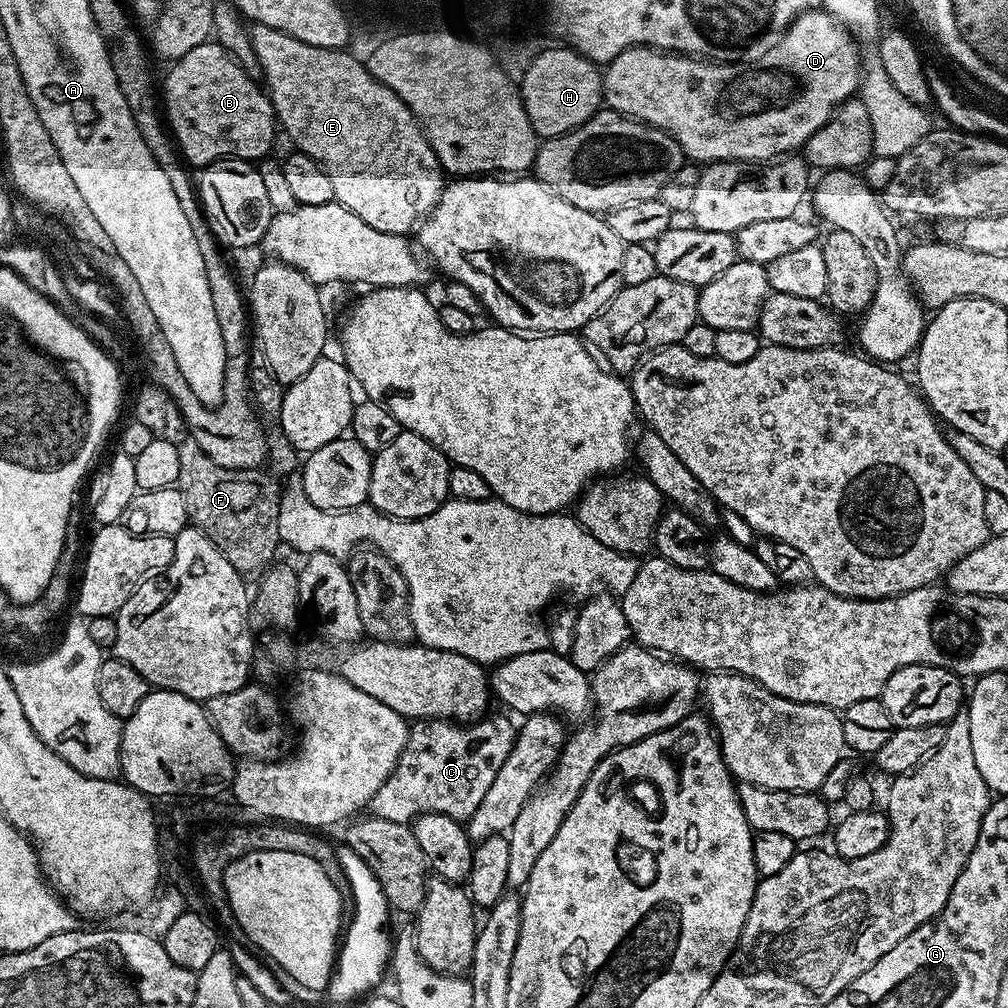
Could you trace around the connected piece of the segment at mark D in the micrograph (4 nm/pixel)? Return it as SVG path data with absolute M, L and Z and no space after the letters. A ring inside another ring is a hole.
M813 10L810 12L804 12L800 16L797 16L795 20L792 21L792 24L788 27L788 31L776 41L774 45L774 50L771 52L765 52L759 57L760 60L757 64L744 64L748 62L709 62L704 58L693 58L691 56L685 56L683 54L669 54L663 50L657 50L647 46L633 46L627 48L622 54L618 54L612 60L609 60L606 67L602 72L602 100L605 105L611 111L621 112L623 116L630 116L633 120L640 120L644 124L653 124L654 127L662 129L662 131L667 132L668 135L675 138L680 144L680 148L683 150L685 157L692 162L715 162L718 160L743 160L745 162L768 162L773 158L783 157L785 154L795 153L797 150L803 149L804 143L810 138L810 134L814 134L821 128L825 122L831 118L833 112L836 111L837 106L843 104L845 100L851 100L857 95L858 89L862 83L862 62L861 59L857 56L856 58L856 47L858 47L857 41L849 34L848 30L842 24L838 24L836 19L831 16L827 10Z

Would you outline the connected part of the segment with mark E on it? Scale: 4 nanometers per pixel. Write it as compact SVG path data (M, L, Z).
M253 23L250 28L250 35L252 45L254 46L254 54L260 63L262 80L266 85L266 91L272 101L272 110L276 114L279 127L286 134L290 134L290 138L295 142L299 151L317 160L326 170L326 174L330 178L330 183L334 186L334 194L336 195L335 203L346 206L346 210L358 214L358 218L362 218L362 222L374 226L374 230L382 230L386 234L398 234L399 236L411 233L411 228L413 227L413 231L423 221L424 217L431 212L433 206L438 202L438 198L442 194L446 183L446 176L441 169L440 160L428 144L428 138L424 135L424 129L416 123L416 117L413 116L412 111L400 101L398 94L394 94L394 90L387 88L381 80L373 78L367 67L361 61L359 64L348 53L348 50L310 46L290 34L279 32L265 24Z

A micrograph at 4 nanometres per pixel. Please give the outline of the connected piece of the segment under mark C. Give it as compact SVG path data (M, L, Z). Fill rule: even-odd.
M485 715L475 722L417 720L408 741L386 782L374 794L371 815L411 825L422 814L446 814L467 822L478 810L486 790L494 786L498 770L510 758L518 735L517 725L504 716Z

